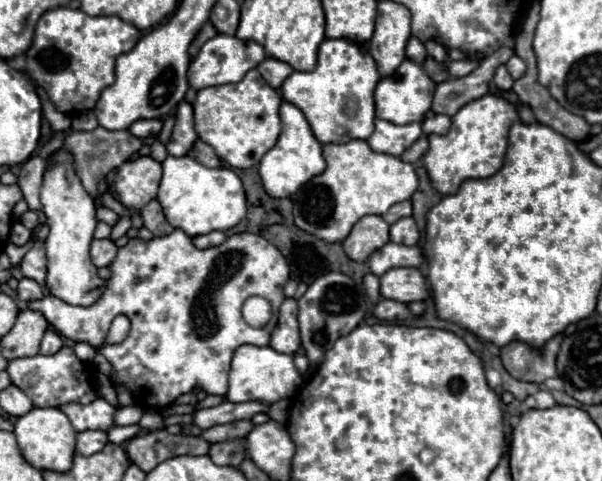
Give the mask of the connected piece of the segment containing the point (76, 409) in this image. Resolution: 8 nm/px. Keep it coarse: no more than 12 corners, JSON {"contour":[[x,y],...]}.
{"contour":[[98,397],[90,405],[60,407],[76,431],[114,427],[116,407]]}

